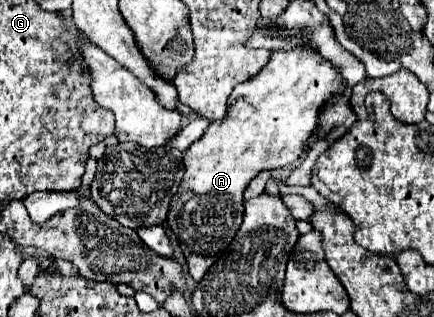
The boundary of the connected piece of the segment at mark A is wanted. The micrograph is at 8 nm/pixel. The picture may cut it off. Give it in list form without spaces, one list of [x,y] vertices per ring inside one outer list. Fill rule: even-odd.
[[[298,46],[294,50],[278,50],[272,52],[270,62],[248,82],[238,84],[228,98],[228,112],[222,120],[216,120],[208,126],[208,130],[184,152],[184,178],[178,186],[178,194],[170,202],[168,224],[176,234],[182,252],[186,256],[190,276],[200,282],[206,270],[218,260],[222,250],[236,236],[242,214],[244,214],[244,198],[242,192],[248,182],[260,170],[274,170],[292,164],[304,152],[306,142],[316,132],[320,122],[322,106],[330,100],[330,96],[344,94],[346,84],[342,82],[342,74],[318,54],[318,50],[310,50],[308,46]]]

